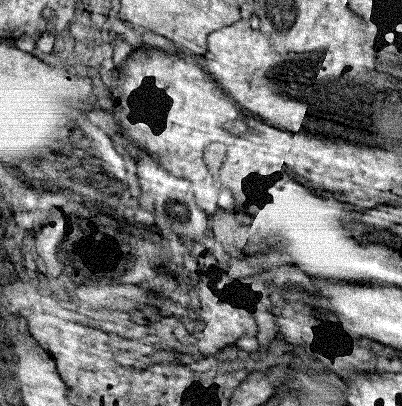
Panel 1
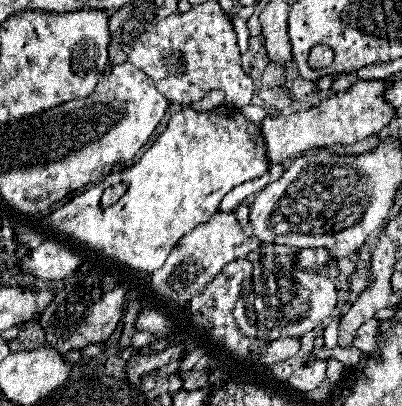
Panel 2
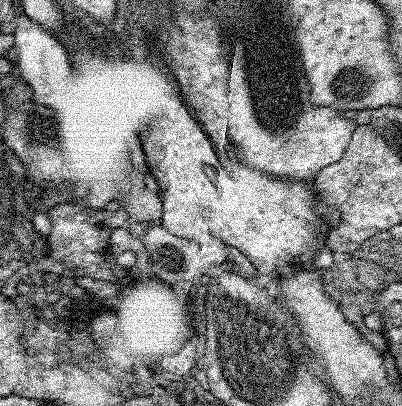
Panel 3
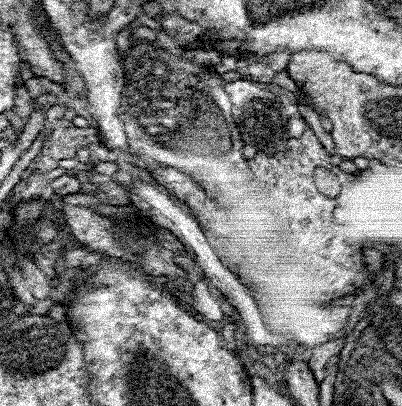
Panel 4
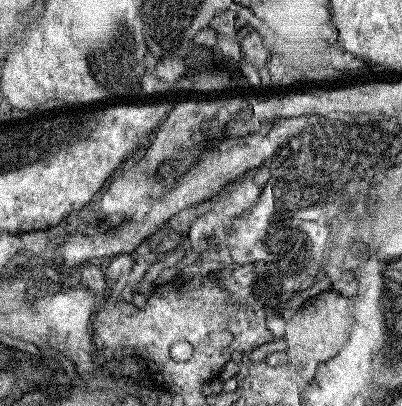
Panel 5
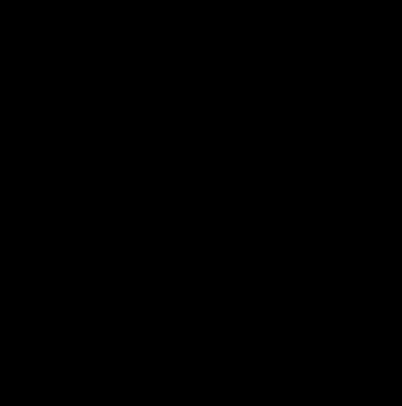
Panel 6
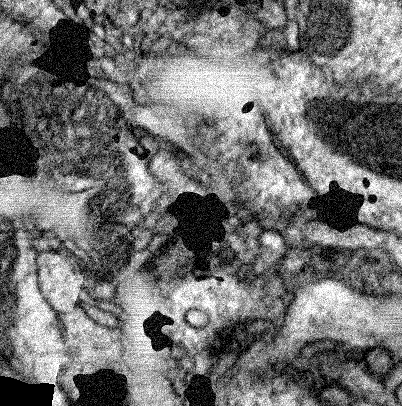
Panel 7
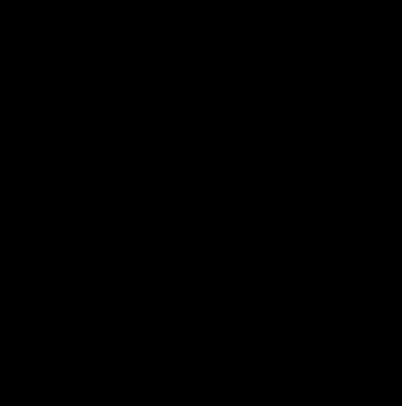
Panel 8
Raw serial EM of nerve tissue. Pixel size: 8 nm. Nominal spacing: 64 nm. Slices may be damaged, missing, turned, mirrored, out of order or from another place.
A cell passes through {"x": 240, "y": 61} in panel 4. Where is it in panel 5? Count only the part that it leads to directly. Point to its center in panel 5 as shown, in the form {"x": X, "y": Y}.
{"x": 334, "y": 267}

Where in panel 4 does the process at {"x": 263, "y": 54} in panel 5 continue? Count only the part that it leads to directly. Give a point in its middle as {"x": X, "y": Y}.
{"x": 39, "y": 188}

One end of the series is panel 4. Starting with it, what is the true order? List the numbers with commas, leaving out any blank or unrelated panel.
4, 5, 7, 1, 3, 2

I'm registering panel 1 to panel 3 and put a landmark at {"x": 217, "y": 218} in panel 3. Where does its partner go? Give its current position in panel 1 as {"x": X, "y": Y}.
{"x": 182, "y": 162}

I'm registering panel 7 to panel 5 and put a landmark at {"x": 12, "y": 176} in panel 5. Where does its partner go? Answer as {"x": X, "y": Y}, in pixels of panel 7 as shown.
{"x": 389, "y": 180}

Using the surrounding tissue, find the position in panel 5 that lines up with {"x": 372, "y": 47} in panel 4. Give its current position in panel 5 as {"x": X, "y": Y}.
{"x": 339, "y": 387}

